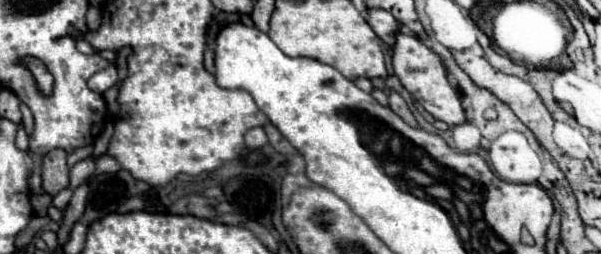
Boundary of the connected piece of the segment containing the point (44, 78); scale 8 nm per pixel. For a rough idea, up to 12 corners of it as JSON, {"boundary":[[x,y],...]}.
{"boundary":[[23,57],[21,65],[31,71],[41,95],[51,95],[55,79],[45,63]]}

